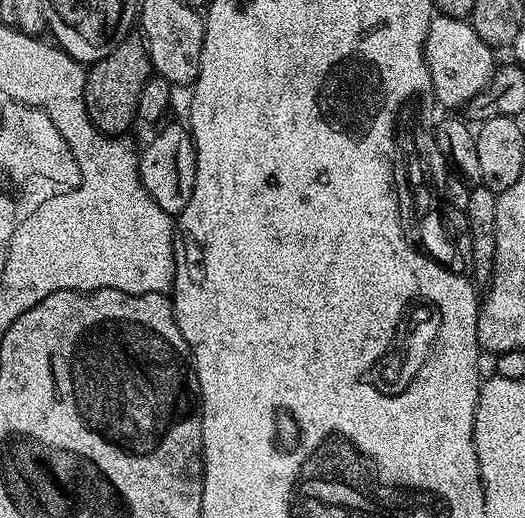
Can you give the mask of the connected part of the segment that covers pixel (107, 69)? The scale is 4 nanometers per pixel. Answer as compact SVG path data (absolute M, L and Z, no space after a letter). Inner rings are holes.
M139 37L124 39L121 45L117 45L117 49L113 49L113 53L109 53L109 57L90 64L87 71L87 80L85 81L85 109L89 113L95 128L104 135L116 137L127 133L123 131L130 129L131 122L136 122L139 113L137 101L141 101L141 89L145 89L147 80L152 78L152 75L153 68L151 59L147 55L147 44Z

